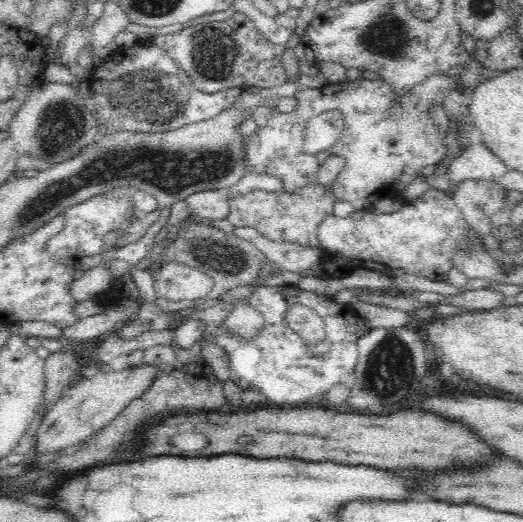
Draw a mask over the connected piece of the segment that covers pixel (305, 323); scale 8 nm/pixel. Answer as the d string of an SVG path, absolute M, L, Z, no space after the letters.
M294 304L285 312L284 319L291 330L294 330L306 344L320 344L326 340L324 320L312 309Z

